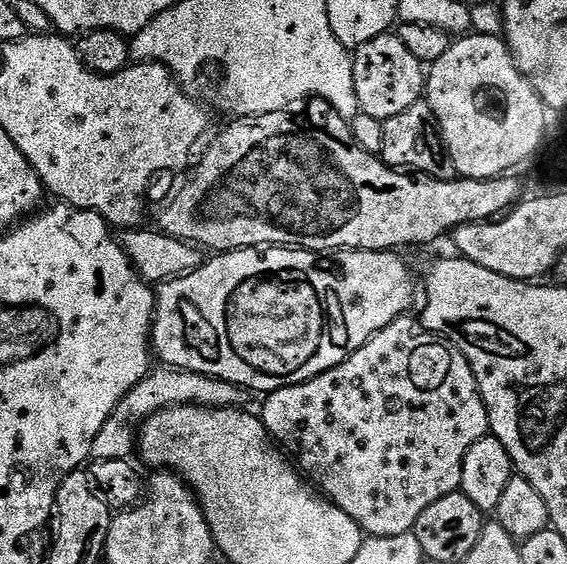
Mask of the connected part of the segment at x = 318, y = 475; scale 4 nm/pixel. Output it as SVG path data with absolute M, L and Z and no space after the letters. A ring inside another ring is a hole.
M410 317L376 333L339 367L307 383L271 391L265 399L260 418L270 438L289 452L325 498L348 513L369 536L409 534L428 506L461 488L464 457L490 430L470 362L453 343L425 330L421 322L413 323Z

